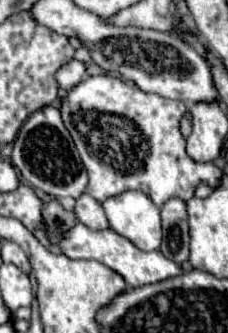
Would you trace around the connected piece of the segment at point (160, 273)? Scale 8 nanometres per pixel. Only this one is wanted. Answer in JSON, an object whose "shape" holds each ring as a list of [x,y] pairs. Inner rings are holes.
{"shape":[[[76,222],[72,228],[64,230],[58,228],[60,232],[60,242],[58,248],[62,250],[64,256],[68,258],[90,258],[90,260],[98,260],[102,264],[106,264],[108,268],[112,268],[114,272],[118,272],[128,286],[144,286],[144,284],[152,284],[158,280],[166,280],[172,276],[178,276],[182,270],[176,262],[168,260],[162,252],[154,250],[154,252],[142,252],[140,248],[136,248],[130,240],[126,240],[124,236],[116,234],[112,228],[106,230],[90,230],[88,226]]]}

